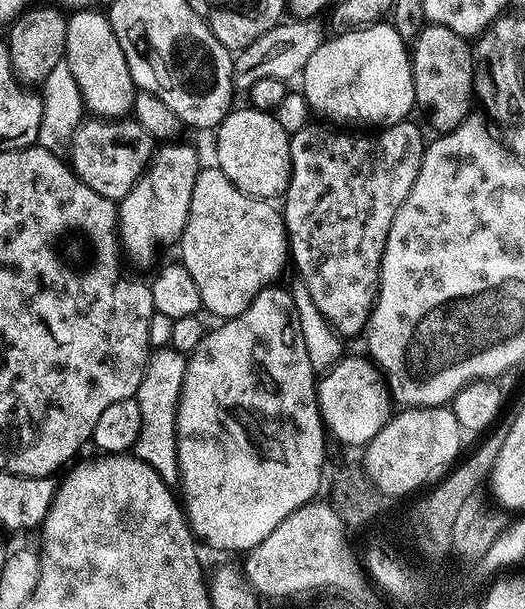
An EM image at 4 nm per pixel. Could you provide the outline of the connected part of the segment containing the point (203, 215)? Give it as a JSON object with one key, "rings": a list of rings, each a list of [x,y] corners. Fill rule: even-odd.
{"rings":[[[210,165],[210,167],[203,166],[198,172],[196,177],[196,185],[192,189],[192,199],[190,201],[190,208],[188,209],[188,217],[186,224],[182,229],[182,237],[180,240],[180,248],[182,247],[182,256],[180,256],[180,262],[186,267],[188,273],[192,275],[192,280],[196,283],[196,288],[200,293],[200,301],[202,302],[203,308],[206,311],[210,310],[212,314],[219,315],[219,320],[225,321],[233,317],[234,315],[240,314],[245,307],[254,300],[254,295],[257,291],[269,284],[282,271],[282,266],[287,266],[288,263],[288,240],[286,238],[286,220],[283,212],[278,211],[274,208],[273,202],[257,199],[251,195],[245,195],[240,189],[236,189],[236,185],[232,185],[232,181],[228,181],[226,174],[219,169],[217,165]]]}

